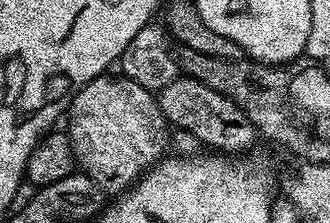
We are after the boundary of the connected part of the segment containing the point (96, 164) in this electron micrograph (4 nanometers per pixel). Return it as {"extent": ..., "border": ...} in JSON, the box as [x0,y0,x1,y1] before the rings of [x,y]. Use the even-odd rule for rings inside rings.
{"extent":[67,75,167,194],"border":[[[113,75],[96,76],[91,82],[82,84],[81,89],[73,93],[72,100],[67,104],[67,135],[76,167],[87,178],[91,178],[91,182],[95,182],[98,190],[105,194],[129,191],[148,169],[166,155],[165,144],[167,148],[167,121],[161,115],[156,95],[127,76]]]}

